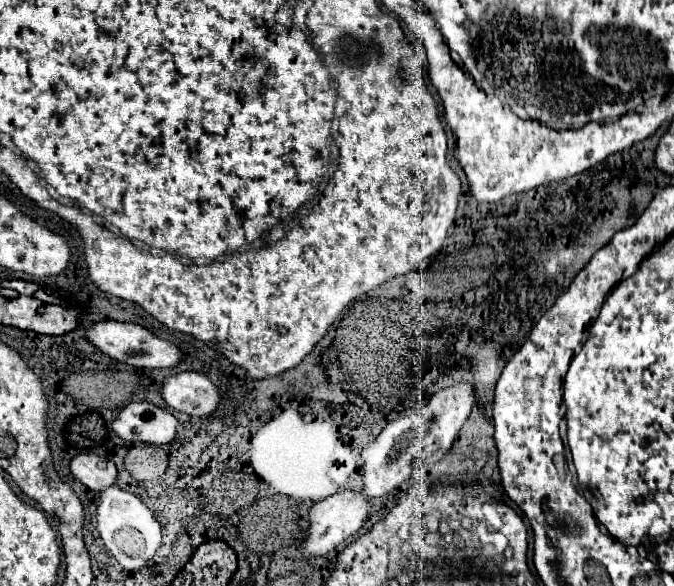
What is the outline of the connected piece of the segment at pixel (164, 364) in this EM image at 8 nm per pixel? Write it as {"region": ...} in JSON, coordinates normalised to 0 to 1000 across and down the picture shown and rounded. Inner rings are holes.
{"region":[[[150,546],[129,556],[123,567],[123,577],[129,577],[129,584],[135,584],[147,601],[200,628],[257,628],[269,611],[266,594],[260,594],[254,584],[233,577],[230,570],[224,570],[206,553]]]}

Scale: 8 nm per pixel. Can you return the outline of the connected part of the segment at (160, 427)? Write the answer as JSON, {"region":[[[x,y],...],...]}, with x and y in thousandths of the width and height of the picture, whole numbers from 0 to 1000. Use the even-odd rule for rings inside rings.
{"region":[[[191,686],[177,700],[165,730],[185,754],[215,754],[239,761],[260,747],[263,724],[266,720],[248,700],[230,689]]]}

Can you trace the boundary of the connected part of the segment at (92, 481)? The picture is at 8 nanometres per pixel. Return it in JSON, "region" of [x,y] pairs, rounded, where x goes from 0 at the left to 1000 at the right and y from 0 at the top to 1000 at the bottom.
{"region":[[[114,775],[102,788],[105,812],[135,836],[162,833],[174,819],[174,799],[165,785],[141,775]]]}

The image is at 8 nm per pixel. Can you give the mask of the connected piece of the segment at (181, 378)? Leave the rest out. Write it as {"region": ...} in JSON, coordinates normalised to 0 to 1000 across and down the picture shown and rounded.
{"region":[[[295,635],[248,642],[236,669],[251,696],[280,710],[307,710],[319,703],[325,689],[325,666]]]}

